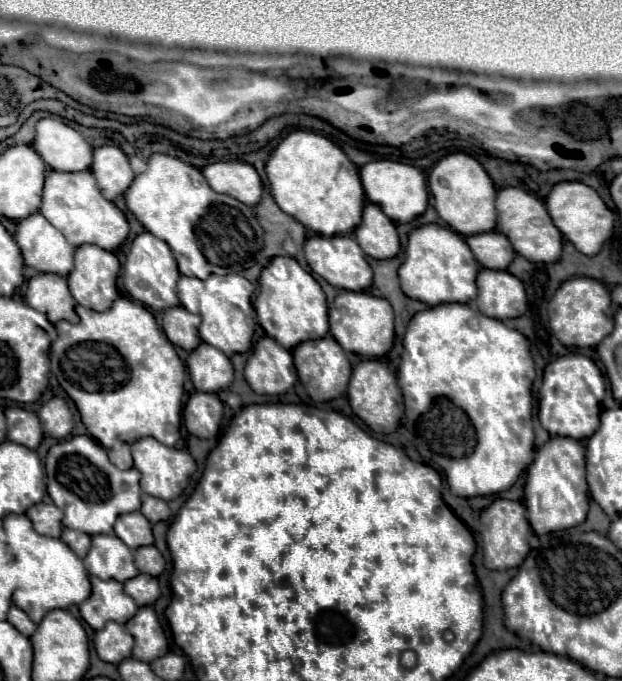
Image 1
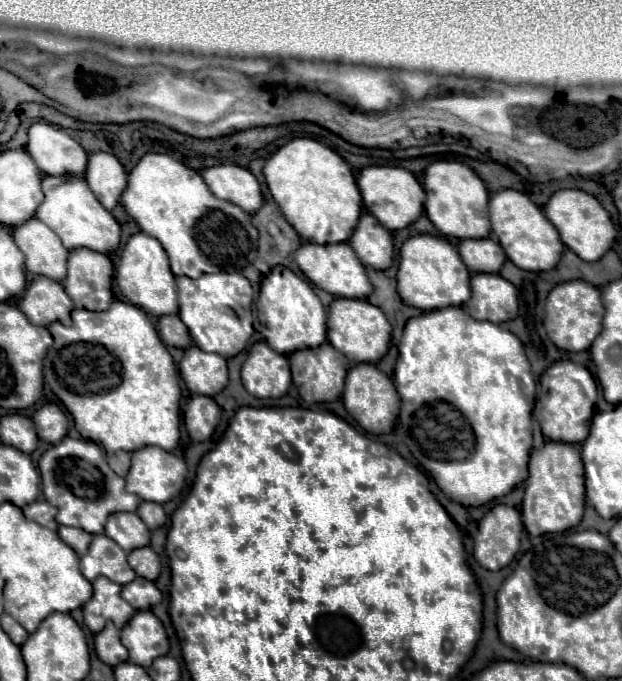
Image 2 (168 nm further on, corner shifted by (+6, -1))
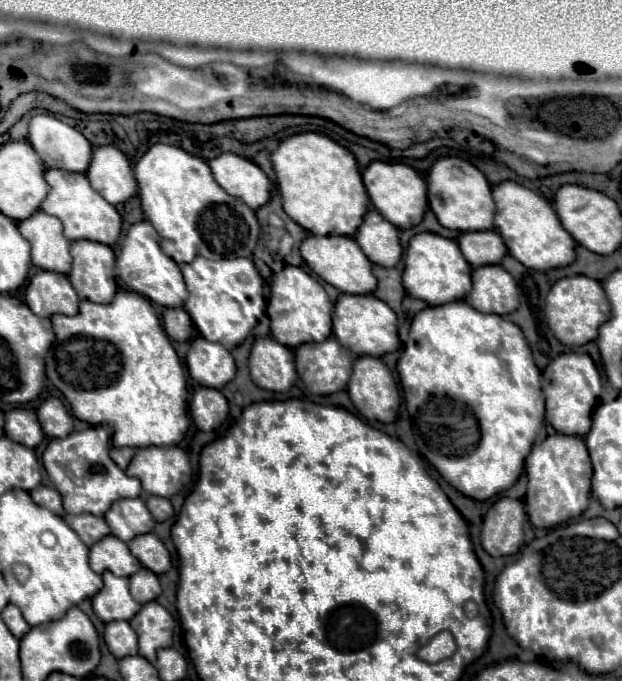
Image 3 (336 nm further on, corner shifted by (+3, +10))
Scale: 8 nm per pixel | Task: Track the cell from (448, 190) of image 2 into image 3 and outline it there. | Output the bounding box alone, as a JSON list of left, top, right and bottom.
[427,157,495,231]

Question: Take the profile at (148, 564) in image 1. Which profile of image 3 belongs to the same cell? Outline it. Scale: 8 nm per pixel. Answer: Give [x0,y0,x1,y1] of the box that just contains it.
[129,533,171,575]

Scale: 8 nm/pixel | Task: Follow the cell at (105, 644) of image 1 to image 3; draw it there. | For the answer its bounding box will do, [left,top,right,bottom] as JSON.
[105,621,137,657]

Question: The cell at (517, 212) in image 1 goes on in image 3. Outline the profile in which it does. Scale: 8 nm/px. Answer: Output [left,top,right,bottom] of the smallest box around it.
[493,181,575,271]

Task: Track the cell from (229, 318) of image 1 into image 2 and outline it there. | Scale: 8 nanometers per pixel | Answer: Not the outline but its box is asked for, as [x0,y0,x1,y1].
[176,272,255,358]

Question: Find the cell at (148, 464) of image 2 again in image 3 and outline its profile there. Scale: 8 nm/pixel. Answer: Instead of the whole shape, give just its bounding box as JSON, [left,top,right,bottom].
[125,447,191,497]

